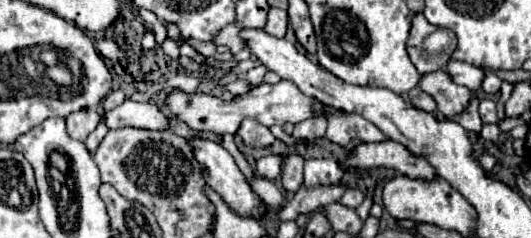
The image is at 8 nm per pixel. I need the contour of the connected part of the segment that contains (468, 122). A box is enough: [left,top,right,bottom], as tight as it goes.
[455,92,481,132]

